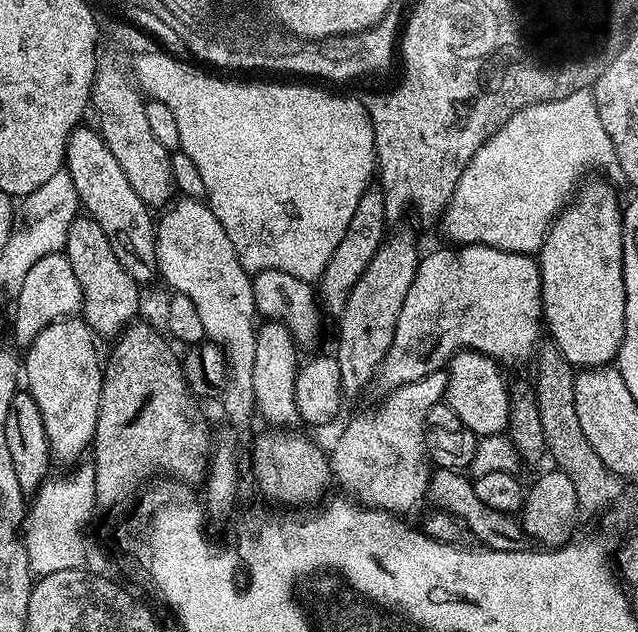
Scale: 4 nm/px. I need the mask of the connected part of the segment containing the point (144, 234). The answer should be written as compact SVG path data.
M86 126L75 127L68 137L64 168L72 177L85 214L95 219L100 229L104 229L104 237L108 237L108 245L112 245L112 253L116 253L116 261L124 265L128 277L135 279L139 285L153 284L159 272L155 220L150 219L151 208L136 197L132 185L128 185L128 177L124 177L124 169L120 169L116 157L112 157L112 149L108 149L101 134L93 126Z

